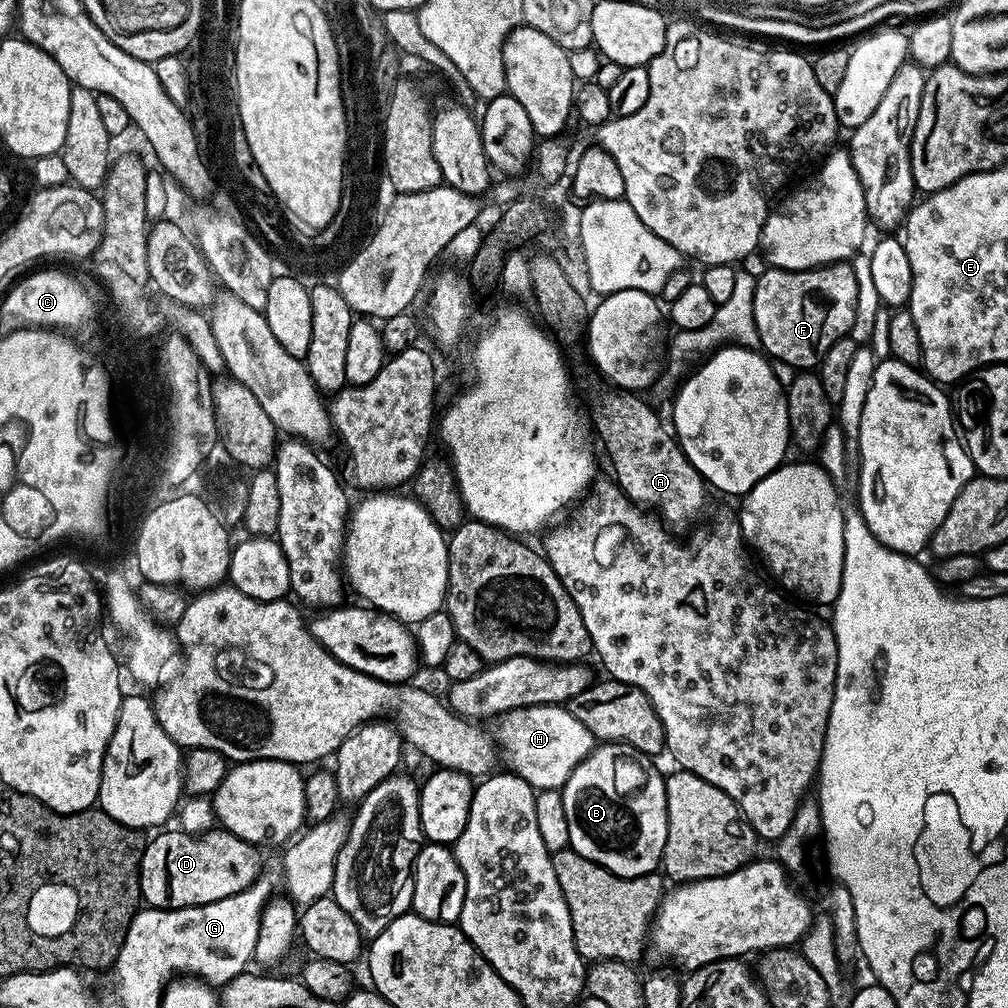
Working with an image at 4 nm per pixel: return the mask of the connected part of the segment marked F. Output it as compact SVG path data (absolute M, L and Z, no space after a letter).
M851 263L828 264L825 268L811 268L805 272L791 272L769 266L762 275L756 277L754 290L754 322L757 323L759 347L773 361L796 368L792 370L812 370L842 337L849 335L854 326L855 308L858 302L858 284Z

